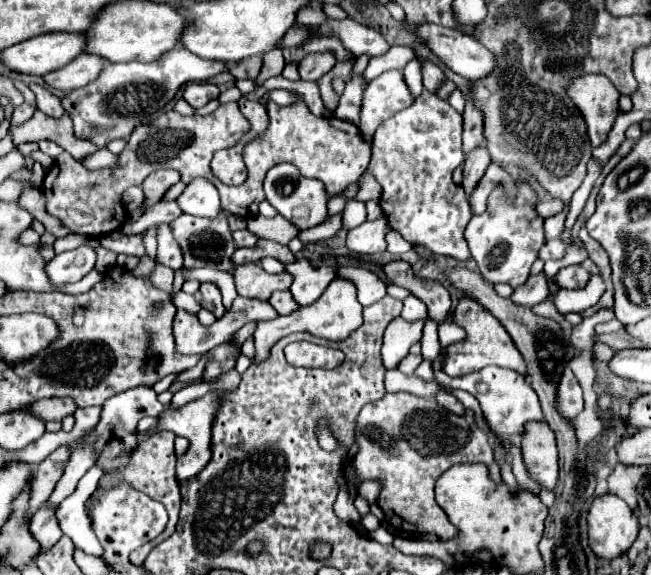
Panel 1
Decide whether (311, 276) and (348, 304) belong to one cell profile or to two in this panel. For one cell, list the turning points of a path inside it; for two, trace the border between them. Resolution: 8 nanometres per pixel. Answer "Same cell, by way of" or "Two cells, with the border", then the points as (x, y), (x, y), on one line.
Two cells, with the border (299, 308), (315, 303), (322, 296), (326, 287), (338, 277)

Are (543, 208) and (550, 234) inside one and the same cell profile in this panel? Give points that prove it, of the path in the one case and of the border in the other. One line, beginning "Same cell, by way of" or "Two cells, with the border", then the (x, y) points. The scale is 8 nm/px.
Two cells, with the border (545, 218), (549, 218), (563, 211), (565, 204)

